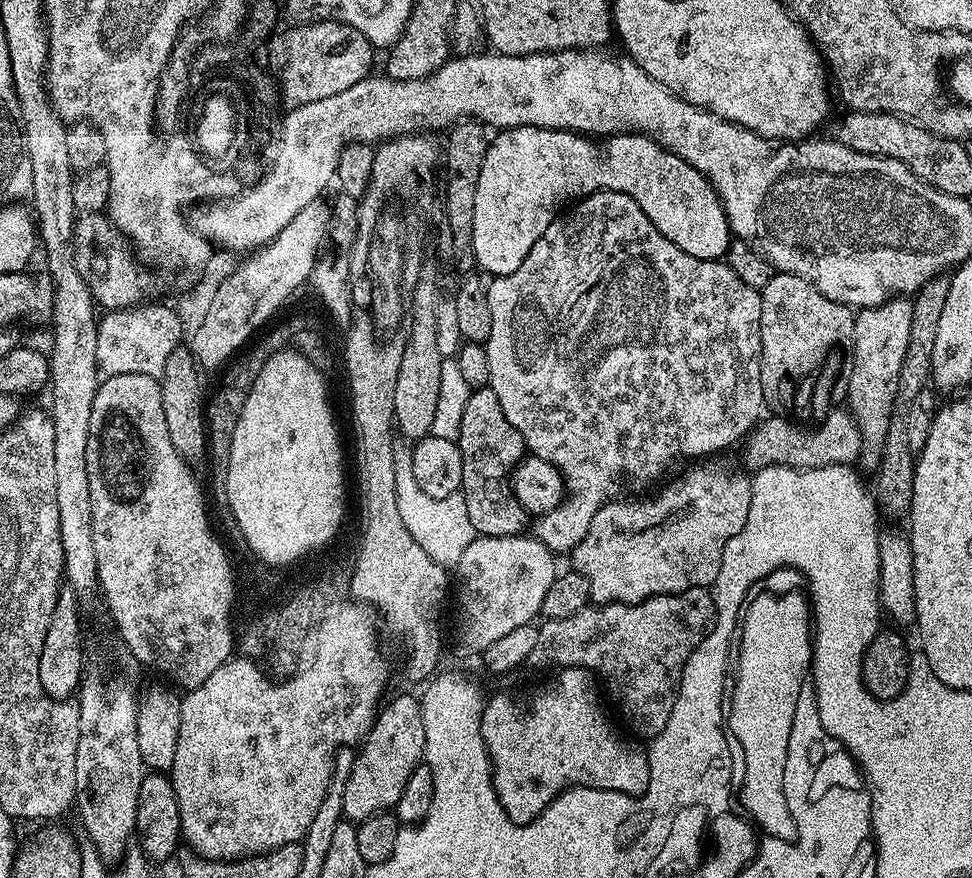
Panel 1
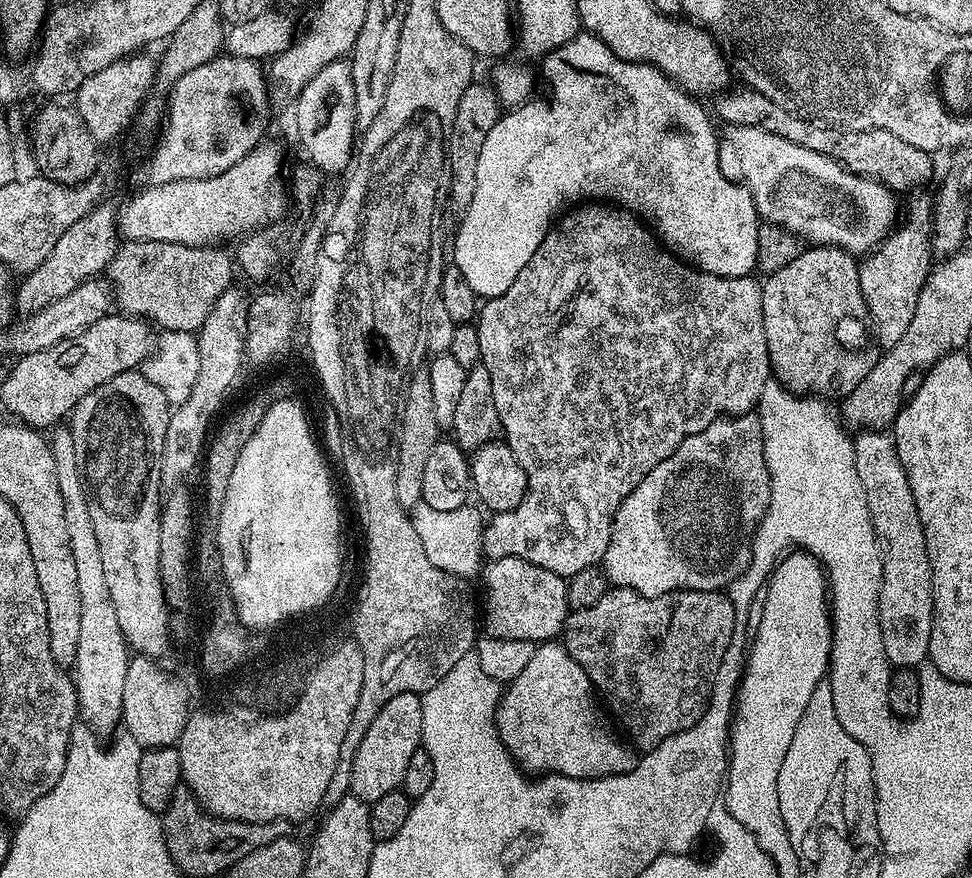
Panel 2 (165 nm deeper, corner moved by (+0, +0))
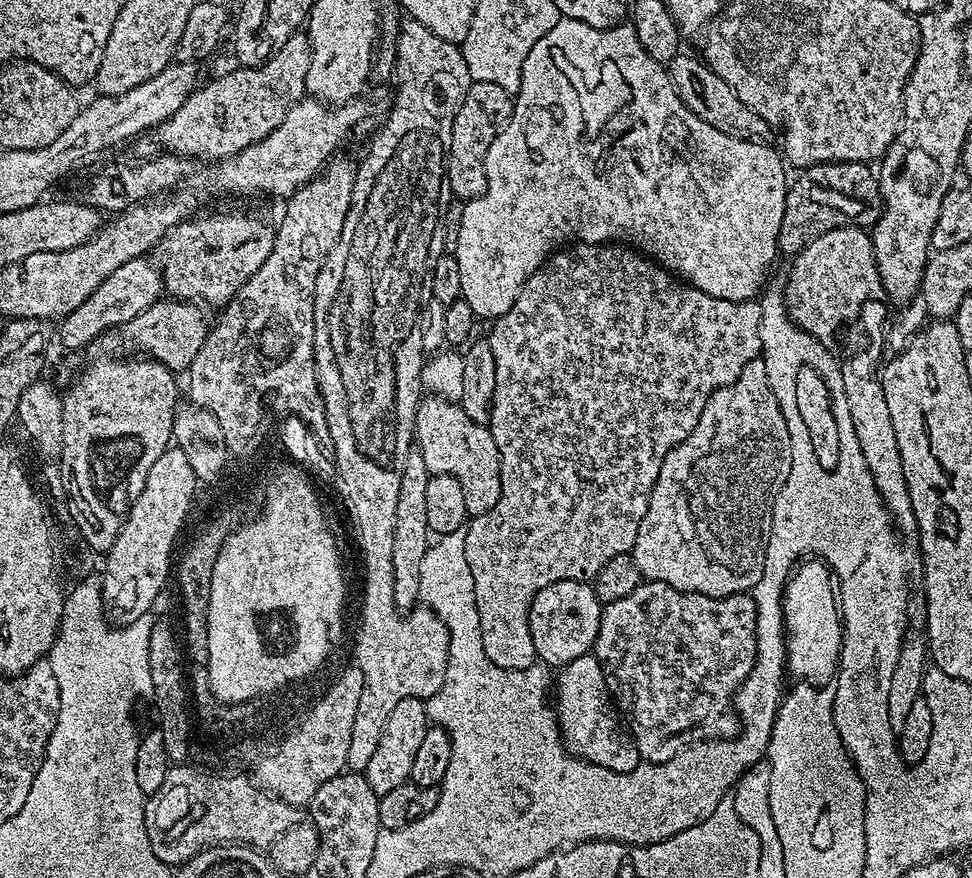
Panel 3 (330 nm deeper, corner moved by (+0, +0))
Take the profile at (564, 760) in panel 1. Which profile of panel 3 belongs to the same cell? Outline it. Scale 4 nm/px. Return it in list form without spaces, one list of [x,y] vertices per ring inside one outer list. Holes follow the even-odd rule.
[[[595,654],[574,658],[574,662],[555,673],[554,704],[558,709],[564,747],[573,756],[615,772],[633,772],[642,763],[635,740],[618,719],[612,694],[608,691],[608,677]]]

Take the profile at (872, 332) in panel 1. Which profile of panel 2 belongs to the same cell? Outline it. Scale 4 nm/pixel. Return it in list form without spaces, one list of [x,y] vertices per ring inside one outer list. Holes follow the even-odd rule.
[[[916,194],[912,201],[908,204],[908,209],[903,209],[902,219],[897,223],[896,227],[889,232],[888,237],[882,241],[877,248],[873,248],[871,252],[867,253],[859,261],[860,273],[858,274],[858,282],[862,286],[862,298],[866,302],[866,310],[868,311],[868,319],[870,321],[871,331],[874,333],[874,340],[881,344],[881,349],[887,350],[893,348],[894,345],[898,342],[898,338],[902,338],[902,334],[906,334],[906,330],[910,327],[910,322],[914,319],[914,310],[918,307],[918,294],[922,294],[922,286],[928,281],[928,273],[932,271],[934,267],[934,257],[932,255],[932,206],[934,203],[933,197],[920,196],[924,194]]]

